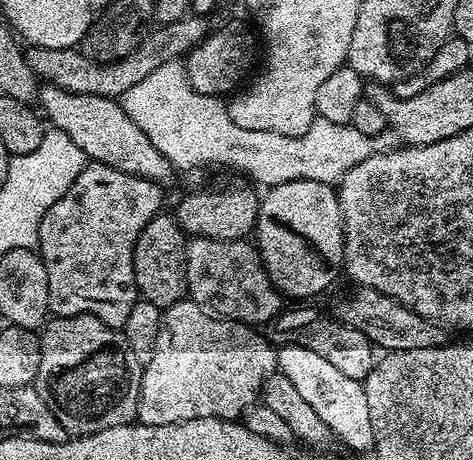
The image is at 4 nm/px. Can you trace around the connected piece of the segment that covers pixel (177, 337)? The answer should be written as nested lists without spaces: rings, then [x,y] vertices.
[[[186,297],[161,312],[159,341],[155,341],[155,353],[151,353],[151,361],[144,364],[141,372],[136,422],[171,425],[179,421],[195,421],[199,417],[240,420],[241,414],[252,403],[258,402],[263,381],[276,370],[274,344],[260,330],[236,319],[220,318]]]

